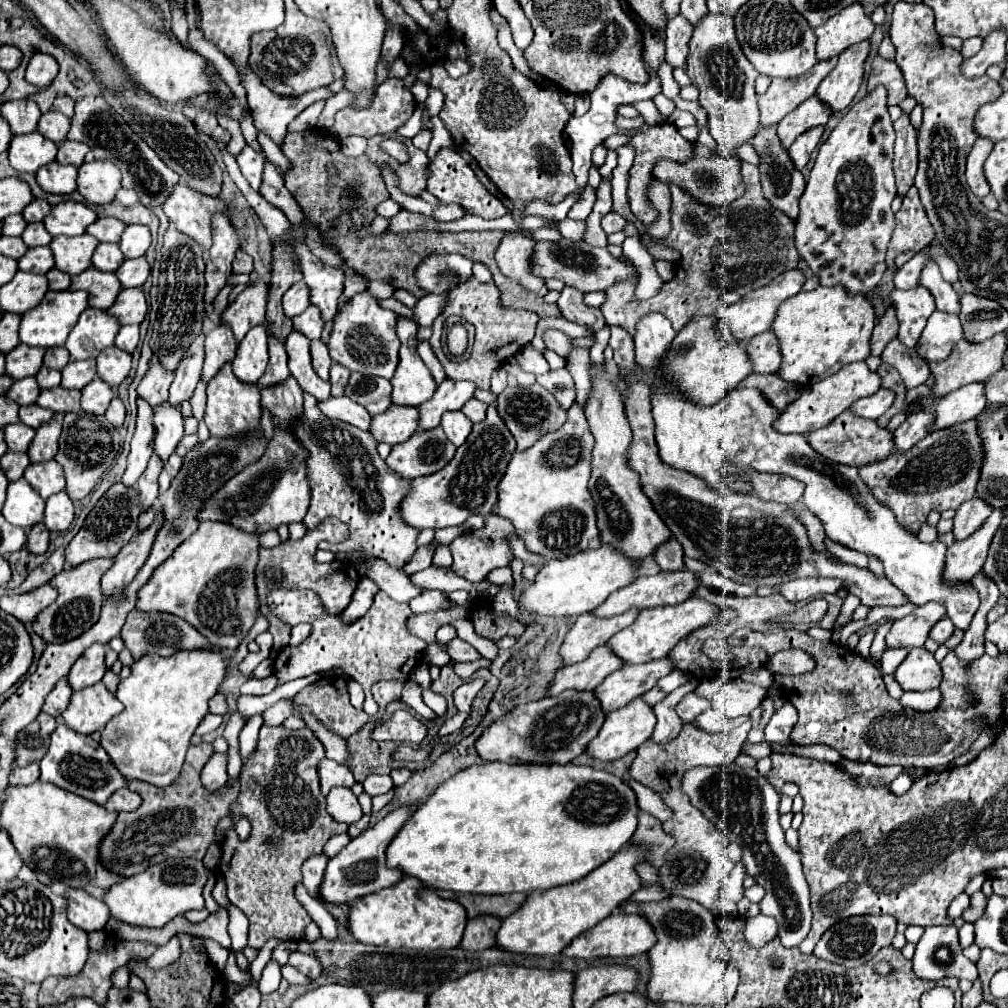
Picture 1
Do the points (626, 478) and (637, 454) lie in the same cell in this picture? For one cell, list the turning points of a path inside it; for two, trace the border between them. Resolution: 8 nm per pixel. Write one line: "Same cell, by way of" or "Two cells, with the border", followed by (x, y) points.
Two cells, with the border (627, 416), (632, 431), (632, 442), (627, 450), (626, 463), (630, 469), (633, 469), (638, 474), (642, 491), (650, 499), (653, 508)

